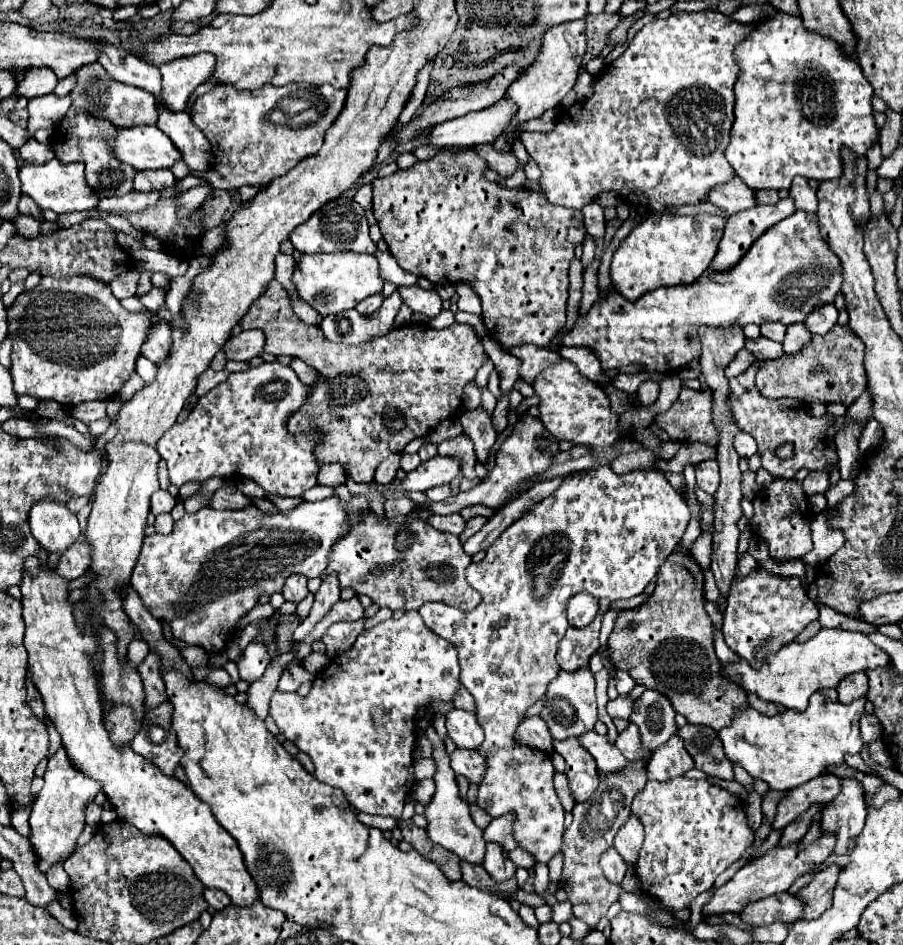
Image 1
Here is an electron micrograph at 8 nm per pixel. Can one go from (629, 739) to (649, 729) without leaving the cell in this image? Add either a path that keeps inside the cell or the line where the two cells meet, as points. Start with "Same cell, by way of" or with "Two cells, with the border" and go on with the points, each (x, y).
Two cells, with the border (630, 723), (634, 723), (639, 728), (640, 738), (642, 739), (643, 745), (645, 746), (645, 749), (648, 749), (650, 752)

